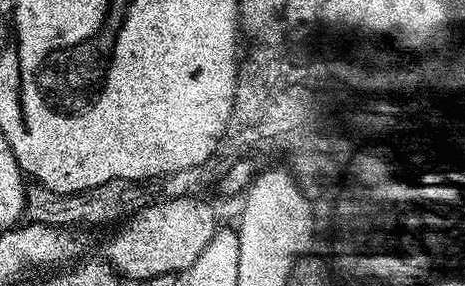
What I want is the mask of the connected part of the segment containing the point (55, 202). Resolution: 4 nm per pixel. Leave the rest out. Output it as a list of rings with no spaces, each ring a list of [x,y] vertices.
[[[143,179],[139,182],[107,181],[96,188],[63,194],[33,182],[26,187],[24,213],[30,221],[60,228],[73,228],[75,224],[103,224],[117,219],[120,221],[155,205],[159,200],[157,186],[158,183],[154,179]]]

